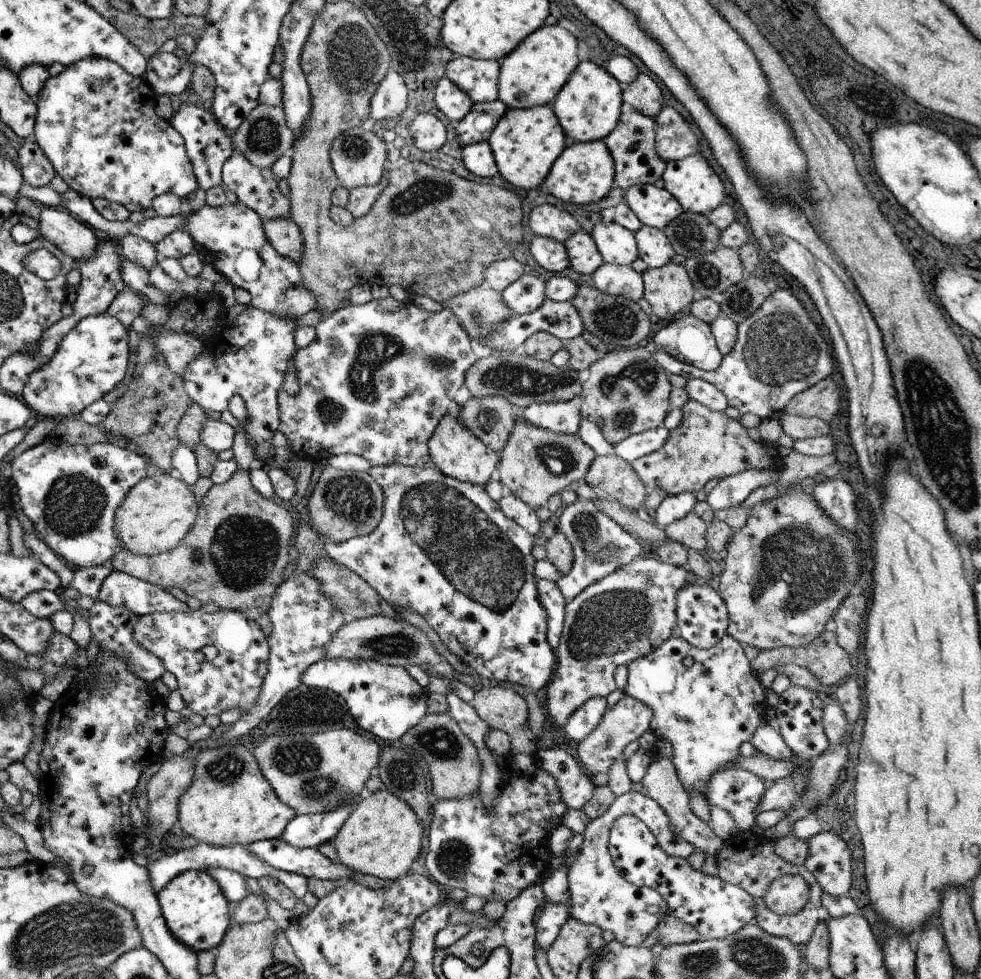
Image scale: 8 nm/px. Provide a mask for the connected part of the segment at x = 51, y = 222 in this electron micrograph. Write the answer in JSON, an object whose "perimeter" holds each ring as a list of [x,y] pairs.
{"perimeter":[[[40,207],[40,234],[60,247],[64,254],[76,258],[76,262],[84,262],[100,254],[101,235],[94,229],[61,207]]]}

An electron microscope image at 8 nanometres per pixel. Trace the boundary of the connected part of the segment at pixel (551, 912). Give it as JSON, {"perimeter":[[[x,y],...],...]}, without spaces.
{"perimeter":[[[544,903],[535,921],[535,946],[548,952],[564,923],[570,918],[568,904]]]}

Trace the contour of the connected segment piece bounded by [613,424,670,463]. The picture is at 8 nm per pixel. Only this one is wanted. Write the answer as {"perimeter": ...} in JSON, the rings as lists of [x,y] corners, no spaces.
{"perimeter":[[[662,424],[643,433],[628,436],[622,442],[613,444],[614,455],[623,458],[626,462],[634,462],[638,458],[652,454],[655,450],[660,450],[668,440],[669,434],[670,431]]]}

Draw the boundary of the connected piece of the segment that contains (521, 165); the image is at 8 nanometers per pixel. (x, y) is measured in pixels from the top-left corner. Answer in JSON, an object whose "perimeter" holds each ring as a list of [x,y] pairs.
{"perimeter":[[[552,105],[508,109],[489,138],[499,175],[512,186],[522,190],[543,187],[554,161],[565,149],[565,142],[566,134],[554,114]]]}

